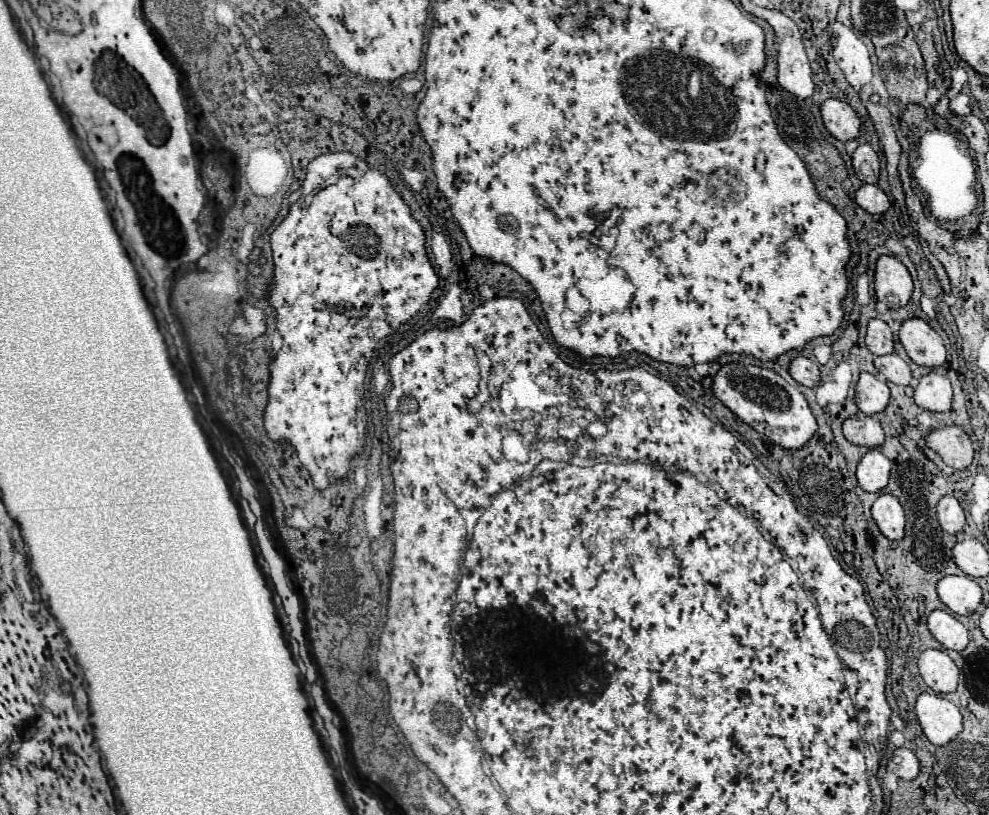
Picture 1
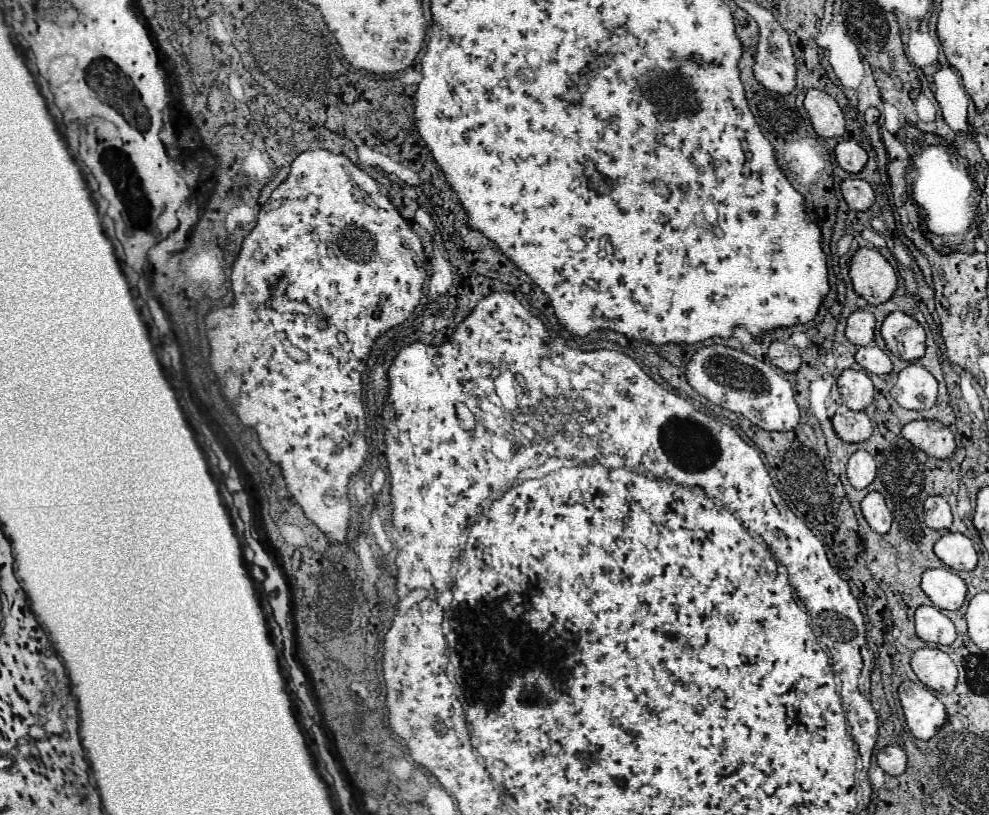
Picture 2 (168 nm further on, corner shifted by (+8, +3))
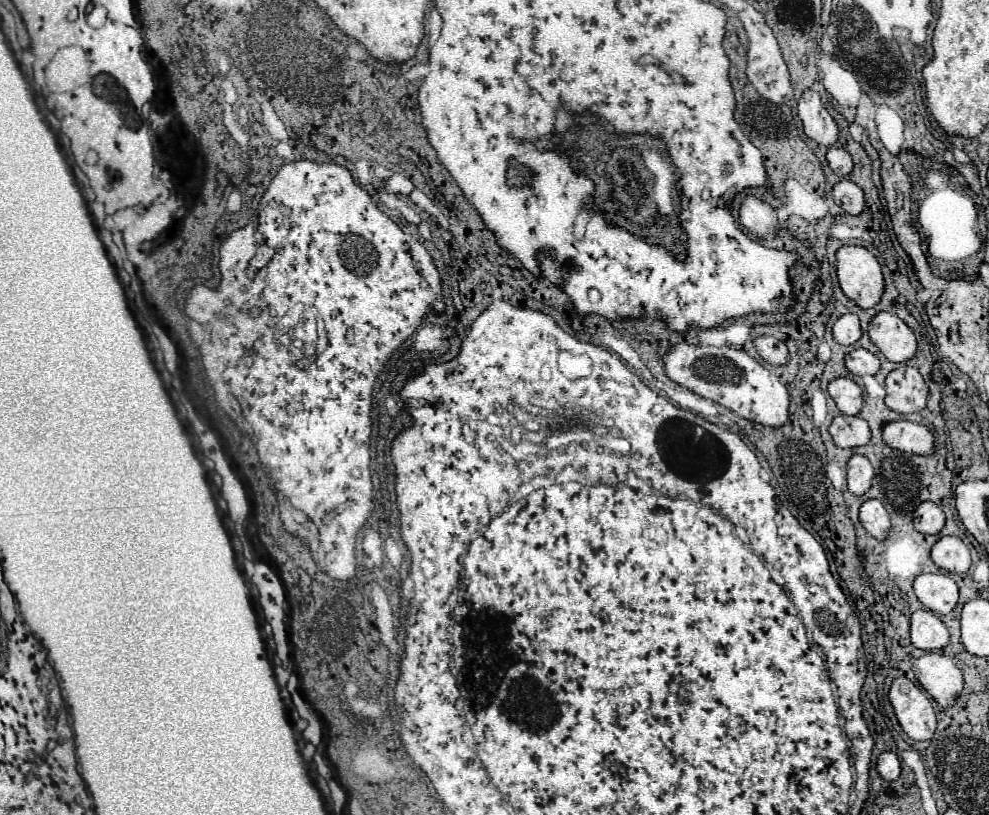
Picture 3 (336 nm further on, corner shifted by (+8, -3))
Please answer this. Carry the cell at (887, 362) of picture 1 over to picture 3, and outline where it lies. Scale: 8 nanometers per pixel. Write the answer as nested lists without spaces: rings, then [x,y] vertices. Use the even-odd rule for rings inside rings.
[[[857,348],[857,350],[851,350],[849,354],[845,354],[845,368],[855,376],[875,374],[879,370],[879,366],[881,366],[879,358],[865,348]]]

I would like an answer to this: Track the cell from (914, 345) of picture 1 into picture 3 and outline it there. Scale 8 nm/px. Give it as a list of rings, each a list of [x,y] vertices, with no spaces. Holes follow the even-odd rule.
[[[879,312],[869,322],[869,340],[889,362],[907,362],[917,352],[913,330],[891,312]]]

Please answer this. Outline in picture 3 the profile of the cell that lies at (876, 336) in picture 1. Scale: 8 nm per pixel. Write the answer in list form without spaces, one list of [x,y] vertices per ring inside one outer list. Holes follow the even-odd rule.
[[[843,314],[835,324],[833,324],[833,338],[839,344],[855,344],[861,338],[861,324],[855,314]]]

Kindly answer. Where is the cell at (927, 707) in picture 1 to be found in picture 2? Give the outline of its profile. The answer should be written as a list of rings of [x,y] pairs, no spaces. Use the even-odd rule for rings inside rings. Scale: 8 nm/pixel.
[[[905,680],[899,686],[899,700],[903,706],[907,726],[915,738],[933,738],[947,720],[945,704],[925,686]]]

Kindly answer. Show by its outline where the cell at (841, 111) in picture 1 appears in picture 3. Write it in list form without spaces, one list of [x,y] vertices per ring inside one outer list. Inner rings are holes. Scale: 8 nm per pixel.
[[[805,90],[801,94],[797,114],[803,122],[803,132],[807,138],[823,146],[833,146],[837,142],[837,124],[815,90]]]

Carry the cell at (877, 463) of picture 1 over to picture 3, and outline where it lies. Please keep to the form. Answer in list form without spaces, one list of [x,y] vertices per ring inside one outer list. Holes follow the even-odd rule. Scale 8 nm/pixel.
[[[853,454],[851,460],[847,462],[847,484],[849,492],[855,496],[865,494],[871,488],[873,480],[873,466],[865,456]]]

